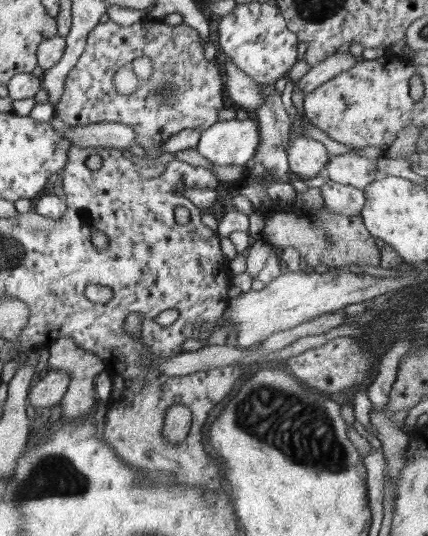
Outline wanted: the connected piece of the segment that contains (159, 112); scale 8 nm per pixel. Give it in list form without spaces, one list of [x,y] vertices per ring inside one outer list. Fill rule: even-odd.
[[[145,18],[138,23],[122,26],[104,19],[90,30],[84,51],[66,78],[64,93],[55,107],[54,115],[71,126],[84,127],[98,122],[132,126],[137,133],[137,145],[149,150],[149,155],[145,157],[161,155],[159,146],[172,135],[180,133],[182,129],[194,130],[197,127],[200,131],[208,129],[218,122],[218,113],[224,108],[219,62],[216,59],[206,59],[203,40],[195,29],[184,23],[171,26],[164,21],[151,21]],[[138,57],[148,57],[154,65],[154,73],[136,91],[130,95],[122,95],[118,93],[114,84],[116,71]]]

